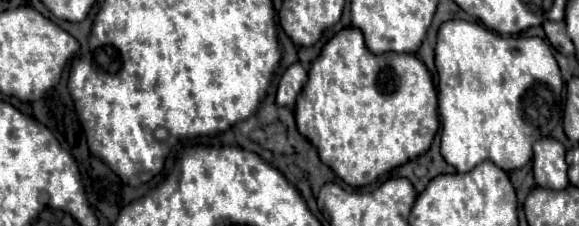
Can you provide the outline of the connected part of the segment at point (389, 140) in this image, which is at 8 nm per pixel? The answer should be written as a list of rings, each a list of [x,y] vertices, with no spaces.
[[[356,27],[338,31],[312,61],[308,83],[296,101],[294,115],[298,131],[318,149],[320,159],[354,187],[370,185],[388,171],[426,153],[440,125],[436,89],[422,59],[414,53],[374,55],[366,47],[362,31]]]

